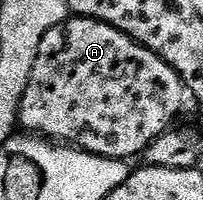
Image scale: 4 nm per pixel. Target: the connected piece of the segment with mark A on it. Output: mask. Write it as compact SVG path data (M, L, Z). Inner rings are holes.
M70 17L65 22L55 25L55 29L51 29L43 37L43 45L39 45L39 57L35 57L35 69L31 69L31 81L27 81L27 89L23 93L23 101L19 105L17 121L26 132L48 137L62 145L75 147L78 151L102 155L108 159L129 161L132 160L132 155L140 156L160 135L165 134L174 126L173 118L180 113L185 99L187 100L185 84L182 83L179 73L175 73L175 69L171 69L171 65L167 65L167 61L163 61L163 57L159 57L151 49L137 43L131 36L123 34L119 29L106 23L100 23L98 19Z

